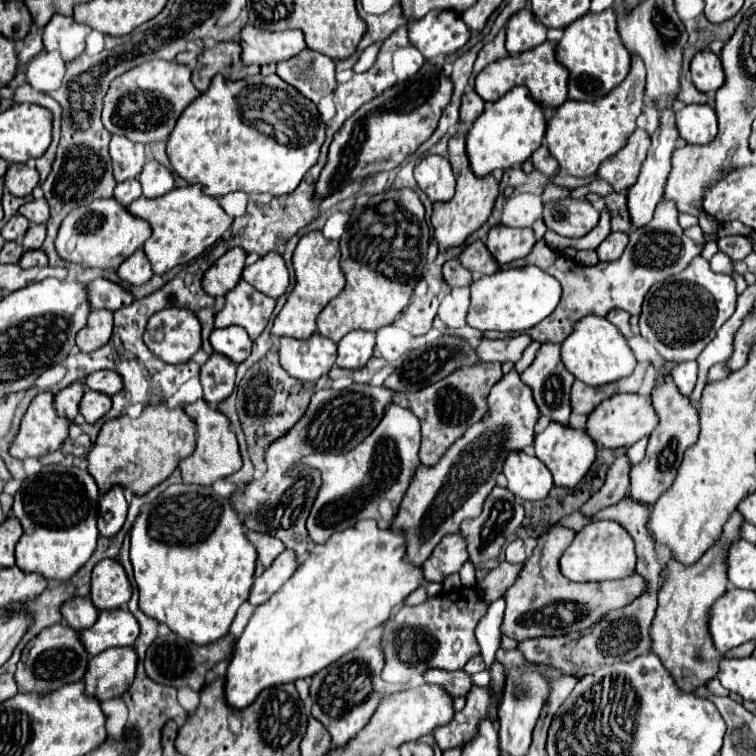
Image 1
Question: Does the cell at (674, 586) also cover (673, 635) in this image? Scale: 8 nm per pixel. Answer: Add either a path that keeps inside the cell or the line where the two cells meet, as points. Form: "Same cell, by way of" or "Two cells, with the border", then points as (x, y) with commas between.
Same cell, by way of (684, 610)

